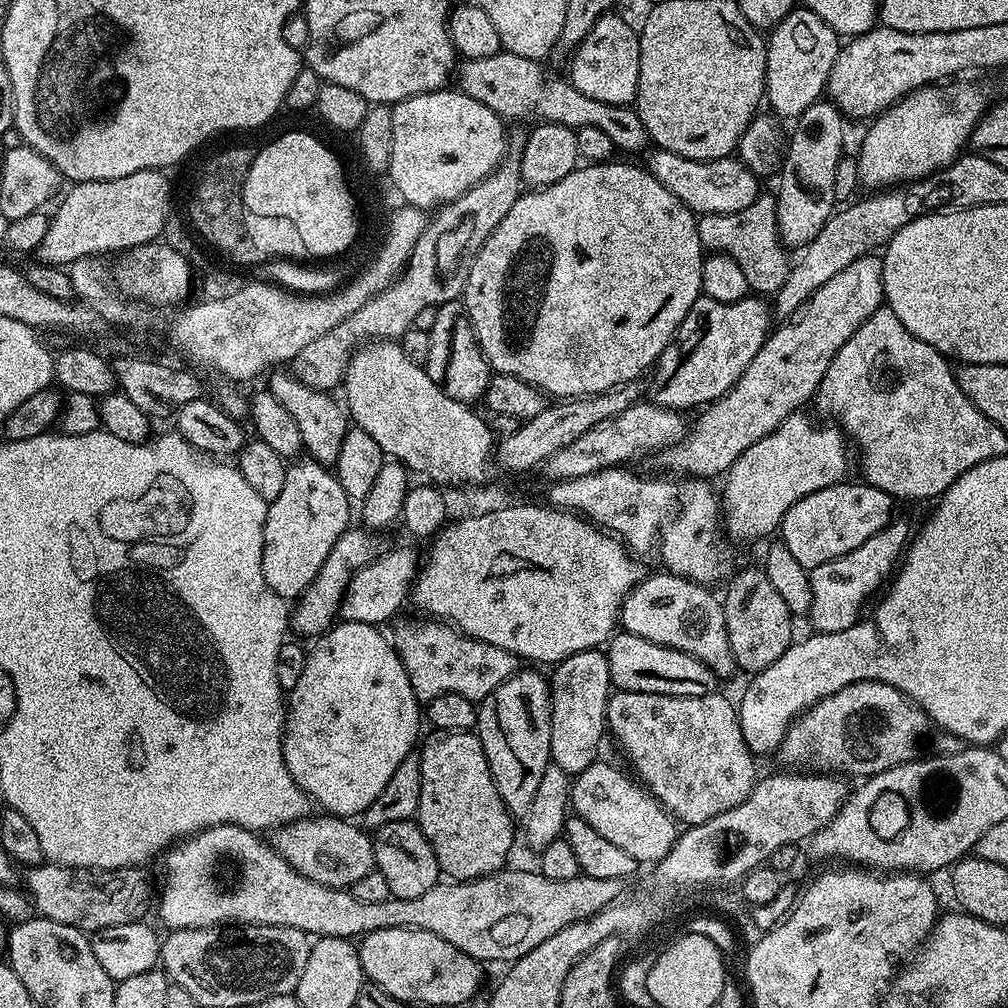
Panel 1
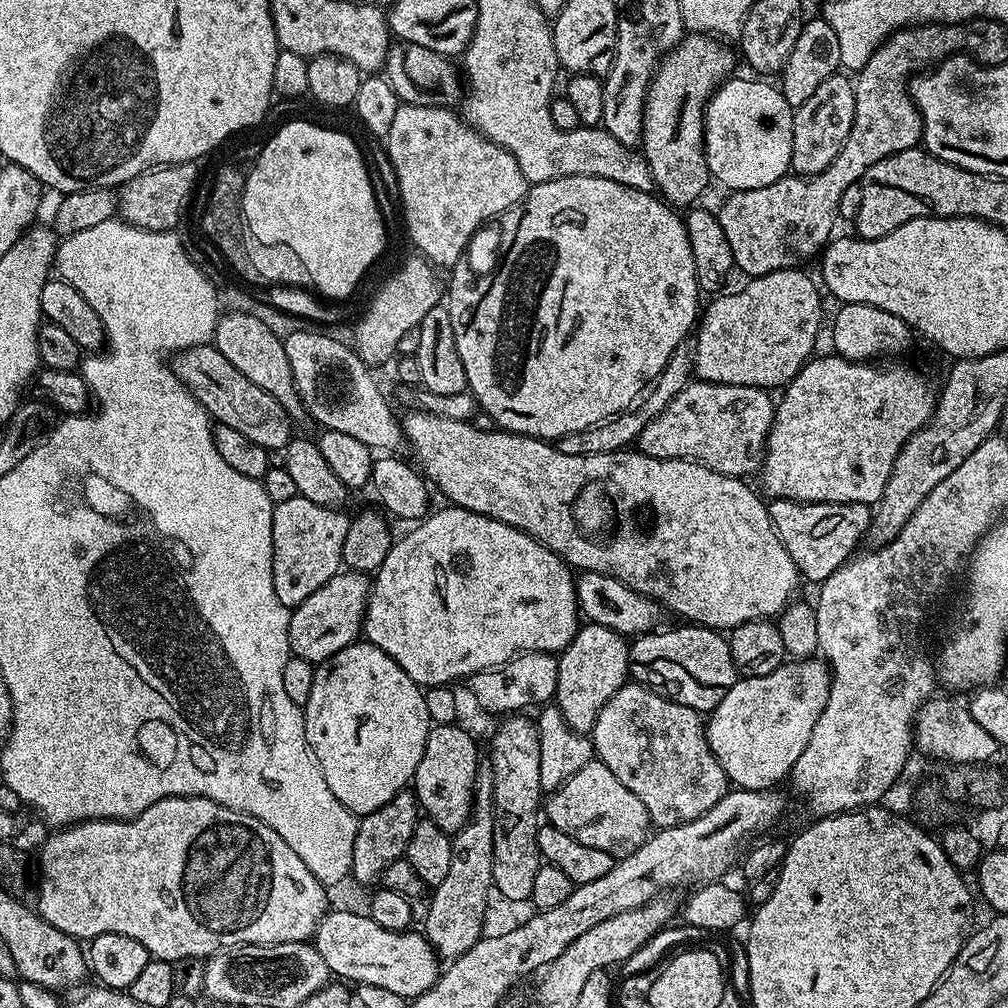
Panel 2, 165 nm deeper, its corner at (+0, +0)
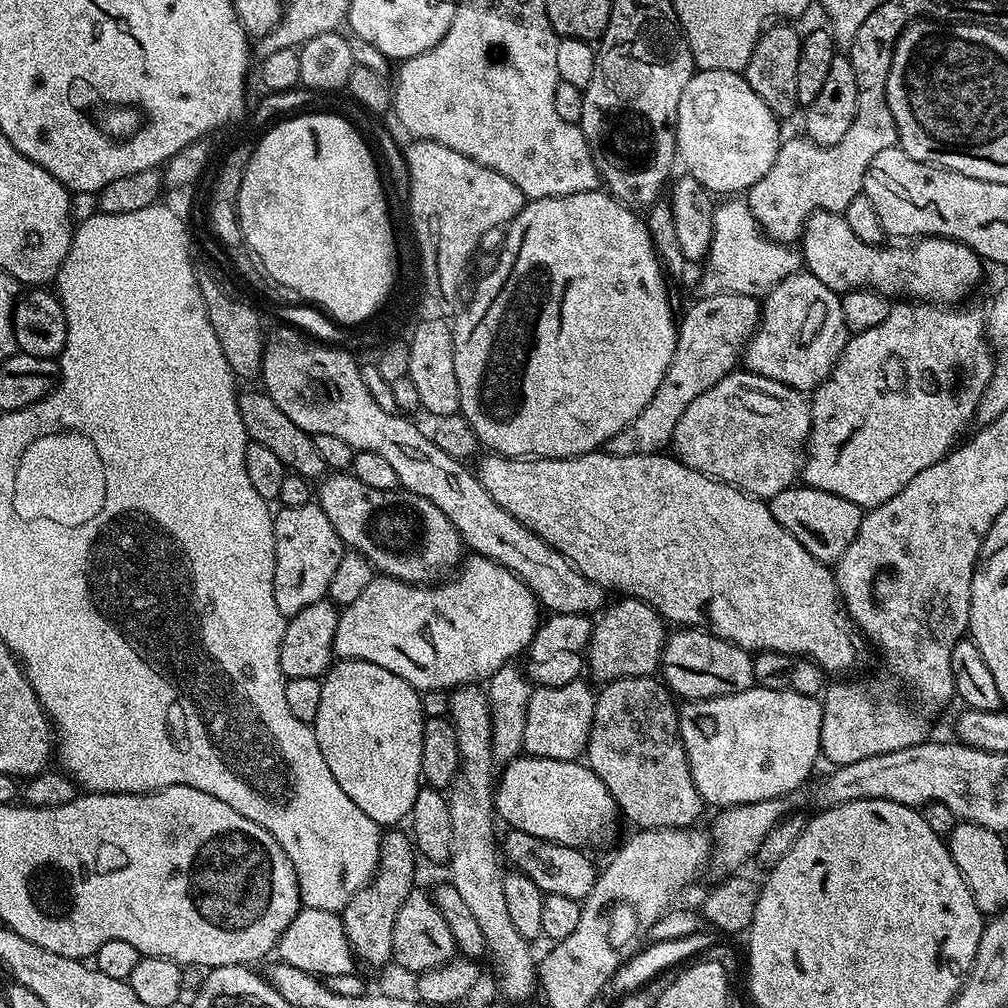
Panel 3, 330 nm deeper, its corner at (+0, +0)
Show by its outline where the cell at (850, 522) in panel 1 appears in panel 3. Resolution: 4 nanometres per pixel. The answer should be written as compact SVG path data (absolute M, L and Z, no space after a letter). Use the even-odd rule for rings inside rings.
M793 486L774 494L767 501L769 510L782 527L814 558L832 566L846 554L850 542L858 534L864 521L864 512L854 502L846 502L846 498L838 498L838 494L830 494L826 490L818 490L807 486Z

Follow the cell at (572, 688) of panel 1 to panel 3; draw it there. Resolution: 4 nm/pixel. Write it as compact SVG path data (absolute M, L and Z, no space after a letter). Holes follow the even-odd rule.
M620 598L617 604L609 603L607 607L599 613L598 619L592 626L592 637L588 640L586 649L586 668L593 681L607 682L610 680L620 680L624 676L651 676L659 669L660 655L664 649L666 639L666 621L663 616L659 616L655 610L646 602L631 598Z

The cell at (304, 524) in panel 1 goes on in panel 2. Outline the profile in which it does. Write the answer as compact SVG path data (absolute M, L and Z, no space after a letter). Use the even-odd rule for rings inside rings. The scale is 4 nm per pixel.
M297 494L294 498L290 498L290 502L282 502L275 505L272 510L272 577L274 578L274 594L278 594L278 602L282 602L290 610L299 606L302 602L306 602L306 598L310 598L310 594L314 594L314 590L318 590L318 586L322 586L326 582L330 582L330 578L334 578L337 572L342 568L342 542L346 542L346 530L348 529L349 517L343 516L343 511L335 508L327 508L326 506L318 506L318 502L310 502L310 498Z

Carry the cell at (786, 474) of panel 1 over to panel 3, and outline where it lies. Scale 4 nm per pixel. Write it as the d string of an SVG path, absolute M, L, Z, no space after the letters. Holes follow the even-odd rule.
M896 302L892 304L886 322L878 322L878 326L870 326L870 330L849 335L848 345L842 350L832 375L827 380L823 380L810 396L812 430L808 435L802 469L802 480L807 487L838 494L838 498L846 498L846 502L854 502L861 510L871 510L894 498L894 494L898 494L898 490L902 490L906 482L910 482L910 478L922 474L926 466L934 466L934 462L938 462L952 451L954 445L961 439L960 431L968 423L970 425L973 423L976 407L990 382L994 367L992 348L986 337L985 317L981 313L979 316L972 308L960 307L964 306L941 306L936 302Z

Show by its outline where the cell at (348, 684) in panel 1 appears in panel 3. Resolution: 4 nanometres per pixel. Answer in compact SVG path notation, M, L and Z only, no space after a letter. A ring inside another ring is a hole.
M337 659L324 673L320 685L322 686L322 698L318 706L318 718L314 727L318 738L318 746L322 750L322 758L326 762L326 766L330 766L330 774L334 774L338 786L342 786L343 792L354 802L354 806L358 806L358 810L370 814L370 818L374 818L376 824L396 826L399 825L396 824L399 820L407 821L412 815L414 798L420 793L422 787L420 774L420 767L422 766L422 730L426 717L420 705L421 693L408 685L402 678L398 678L398 674L390 674L390 670L382 670L382 666L374 666L374 662L366 662L365 660Z

